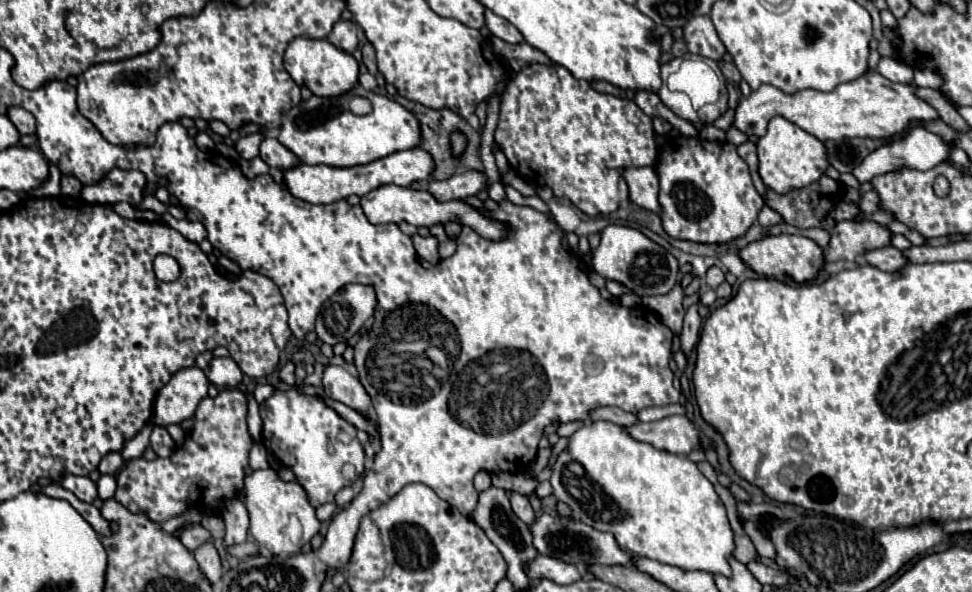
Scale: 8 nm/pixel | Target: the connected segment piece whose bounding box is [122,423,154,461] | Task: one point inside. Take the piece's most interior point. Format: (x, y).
(135, 448)

